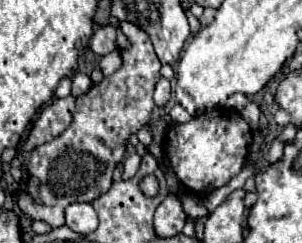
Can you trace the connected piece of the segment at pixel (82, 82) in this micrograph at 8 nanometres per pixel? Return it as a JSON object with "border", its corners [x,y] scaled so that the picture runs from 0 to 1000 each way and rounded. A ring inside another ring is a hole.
{"border":[[[245,305],[245,321],[238,321],[238,395],[285,387],[285,370],[298,370],[298,354],[305,354],[298,313],[285,313],[285,305]]]}

